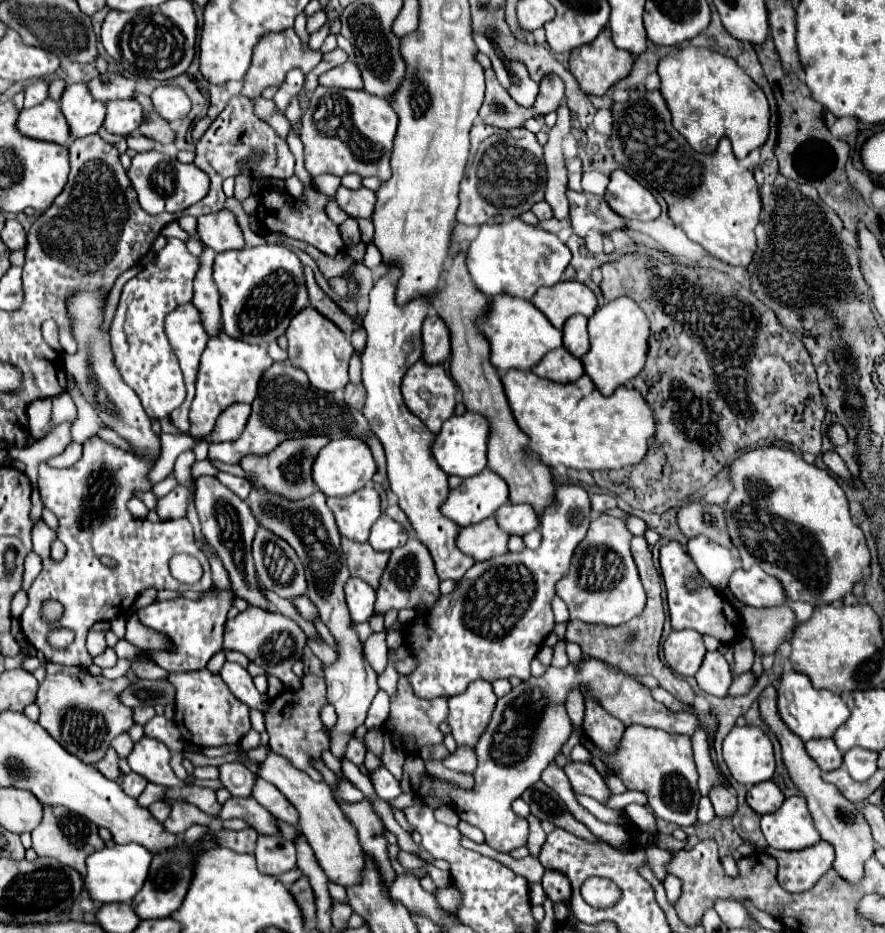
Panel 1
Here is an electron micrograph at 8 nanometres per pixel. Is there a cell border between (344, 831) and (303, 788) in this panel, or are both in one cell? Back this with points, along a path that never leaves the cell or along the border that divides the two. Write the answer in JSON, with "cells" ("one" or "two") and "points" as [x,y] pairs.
{"cells":"one","points":[[340,831]]}

